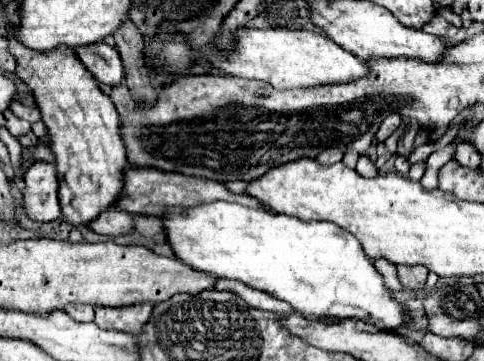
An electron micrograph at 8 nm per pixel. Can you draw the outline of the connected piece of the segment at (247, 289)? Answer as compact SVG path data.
M218 278L215 283L216 290L233 290L235 294L239 294L249 306L253 308L259 308L259 310L271 310L271 312L277 312L277 314L289 314L289 312L295 312L287 302L275 298L275 296L269 296L267 292L261 292L261 290L255 290L243 282L237 282L237 280L225 280L225 278Z

